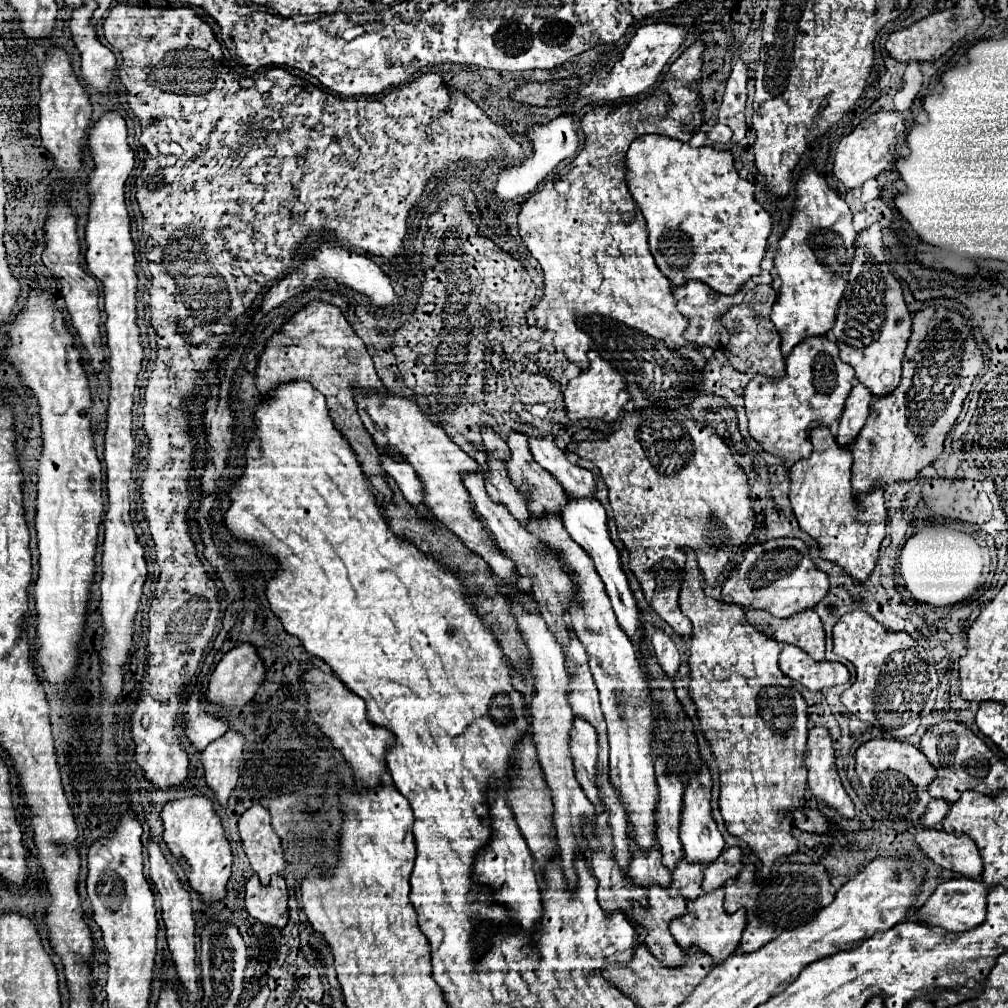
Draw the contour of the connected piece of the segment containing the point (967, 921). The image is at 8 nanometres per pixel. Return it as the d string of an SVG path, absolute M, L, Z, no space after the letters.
M959 876L951 880L941 880L935 892L927 898L927 902L915 912L915 916L919 918L919 922L925 922L929 926L939 926L949 932L965 932L979 926L985 920L985 894L987 886L973 878Z

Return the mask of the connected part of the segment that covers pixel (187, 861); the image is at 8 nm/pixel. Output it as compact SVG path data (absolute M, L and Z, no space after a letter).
M191 796L191 798L179 798L173 802L167 802L161 812L163 820L163 840L169 844L169 850L173 856L177 856L179 864L185 868L189 884L203 894L205 900L221 900L225 896L225 886L231 876L231 846L225 838L225 830L221 824L219 814L215 812L213 802L203 796Z

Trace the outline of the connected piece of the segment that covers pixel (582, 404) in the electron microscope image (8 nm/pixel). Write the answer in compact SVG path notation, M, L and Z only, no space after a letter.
M591 350L589 356L589 368L583 370L577 378L569 380L565 392L563 392L563 400L565 400L565 410L567 416L571 420L583 420L583 418L597 418L603 420L607 424L615 422L625 406L625 402L629 400L627 388L625 388L625 380L623 376L609 364L605 362L595 350Z

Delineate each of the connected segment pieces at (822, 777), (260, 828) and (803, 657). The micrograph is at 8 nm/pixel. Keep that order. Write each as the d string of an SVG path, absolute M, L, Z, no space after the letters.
M815 726L809 730L805 766L809 776L809 790L829 808L837 810L843 818L851 820L855 816L853 802L847 796L835 768L835 754L831 738L825 726Z
M253 804L239 818L239 836L253 872L263 884L269 884L273 874L283 874L287 862L283 856L281 838L271 826L269 810Z
M793 644L783 646L779 654L779 668L785 676L801 682L809 690L827 690L849 680L849 670L841 662L817 662Z

